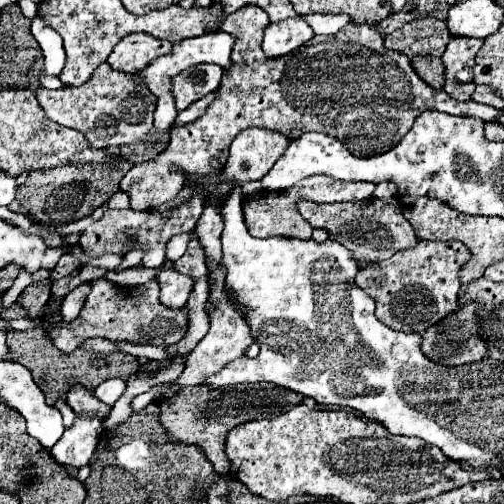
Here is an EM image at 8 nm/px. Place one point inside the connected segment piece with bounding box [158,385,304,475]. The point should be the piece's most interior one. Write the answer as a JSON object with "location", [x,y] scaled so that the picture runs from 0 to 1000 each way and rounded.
{"location":[401,827]}

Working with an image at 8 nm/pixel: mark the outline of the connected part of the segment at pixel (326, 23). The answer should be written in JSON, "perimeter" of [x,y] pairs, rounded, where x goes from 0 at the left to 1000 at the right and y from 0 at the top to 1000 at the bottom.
{"perimeter":[[[623,26],[623,30],[603,30],[603,38],[623,58],[627,69],[663,69],[679,54],[687,54],[698,34],[687,34],[687,26],[679,26],[679,30],[635,30],[635,26]]]}

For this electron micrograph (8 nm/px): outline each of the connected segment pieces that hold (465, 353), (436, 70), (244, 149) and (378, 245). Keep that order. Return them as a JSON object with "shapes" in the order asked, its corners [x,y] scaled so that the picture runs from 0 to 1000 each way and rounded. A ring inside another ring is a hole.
{"shapes":[[[[944,597],[917,601],[917,605],[909,605],[909,613],[901,621],[889,621],[877,637],[849,649],[837,661],[837,700],[853,716],[873,720],[873,724],[889,724],[889,728],[925,724],[925,720],[940,720],[940,716],[960,712],[968,704],[968,688],[952,665],[952,653],[948,653],[948,601]]],[[[821,109],[817,117],[817,129],[825,137],[825,145],[865,181],[873,181],[885,165],[885,149],[881,149],[881,129],[877,129],[877,117],[873,113],[833,113],[833,109]]],[[[500,252],[480,260],[456,288],[452,319],[440,335],[444,363],[484,367],[512,359],[540,335],[575,280],[540,256]]],[[[746,391],[698,403],[623,403],[595,395],[587,411],[619,450],[651,454],[655,470],[671,470],[671,478],[679,478],[714,522],[774,514],[782,502],[821,490],[833,478],[813,438],[798,427],[794,407],[770,407]]]]}

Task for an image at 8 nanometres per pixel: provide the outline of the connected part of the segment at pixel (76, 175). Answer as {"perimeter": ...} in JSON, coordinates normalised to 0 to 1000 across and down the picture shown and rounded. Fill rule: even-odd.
{"perimeter":[[[242,319],[230,323],[222,335],[218,323],[210,327],[119,323],[103,335],[60,339],[52,359],[36,371],[32,395],[16,415],[48,427],[60,423],[95,450],[115,450],[139,438],[155,438],[163,431],[183,427],[187,415],[206,407],[238,375],[238,355],[254,343],[254,335],[262,335],[262,327],[266,327],[262,319]]]}

